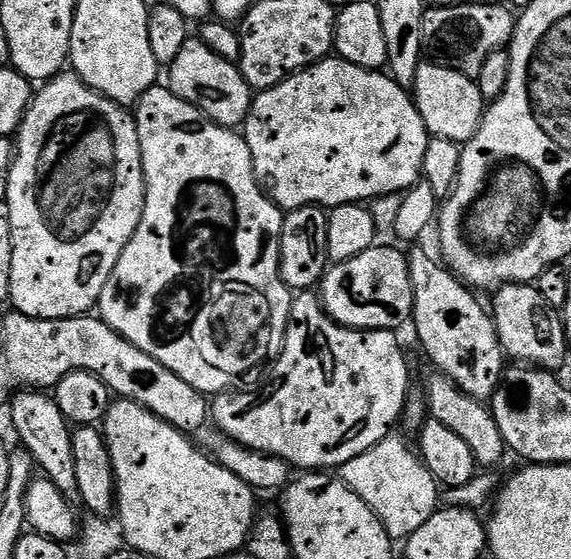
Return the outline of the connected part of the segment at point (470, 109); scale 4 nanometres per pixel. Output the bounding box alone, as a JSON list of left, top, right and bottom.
[412,63,488,146]

